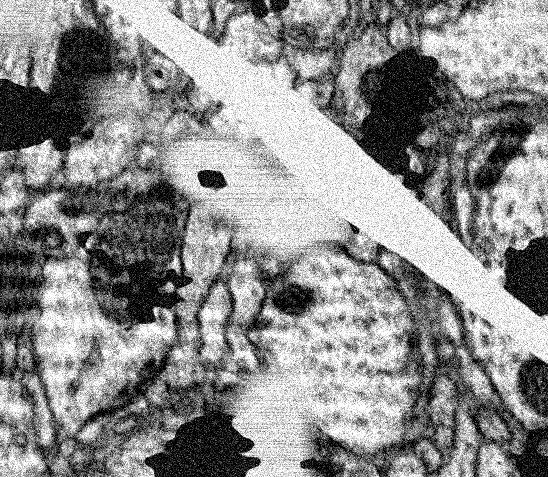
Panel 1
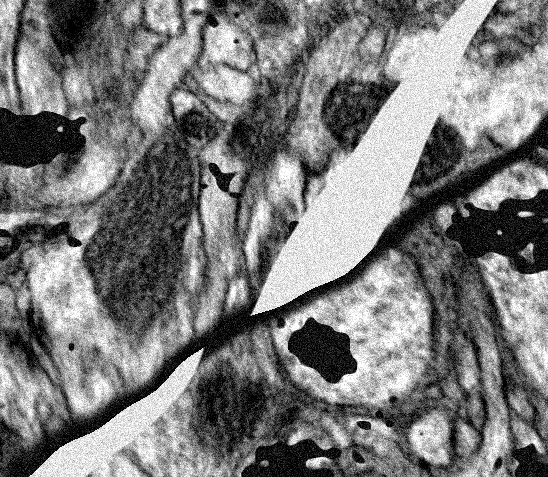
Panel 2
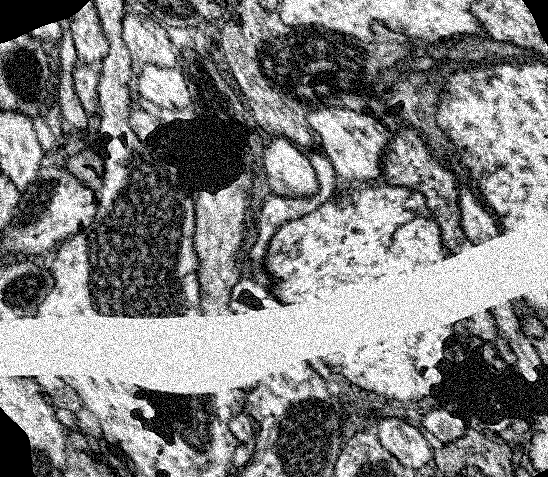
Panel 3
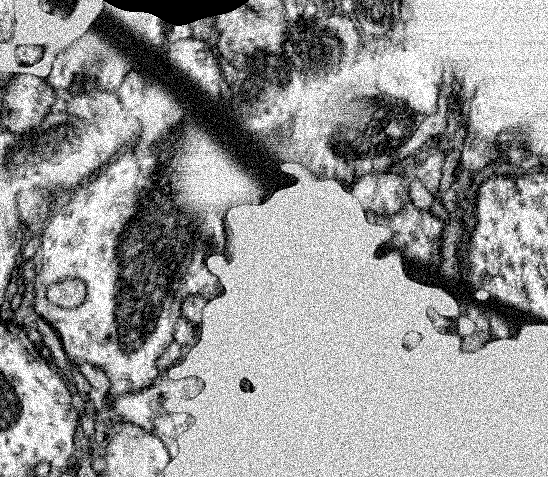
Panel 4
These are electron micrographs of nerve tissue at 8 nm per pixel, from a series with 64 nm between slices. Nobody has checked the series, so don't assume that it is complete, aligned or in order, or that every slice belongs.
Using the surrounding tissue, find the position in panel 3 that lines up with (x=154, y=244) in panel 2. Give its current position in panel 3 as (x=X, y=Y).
(x=150, y=284)

